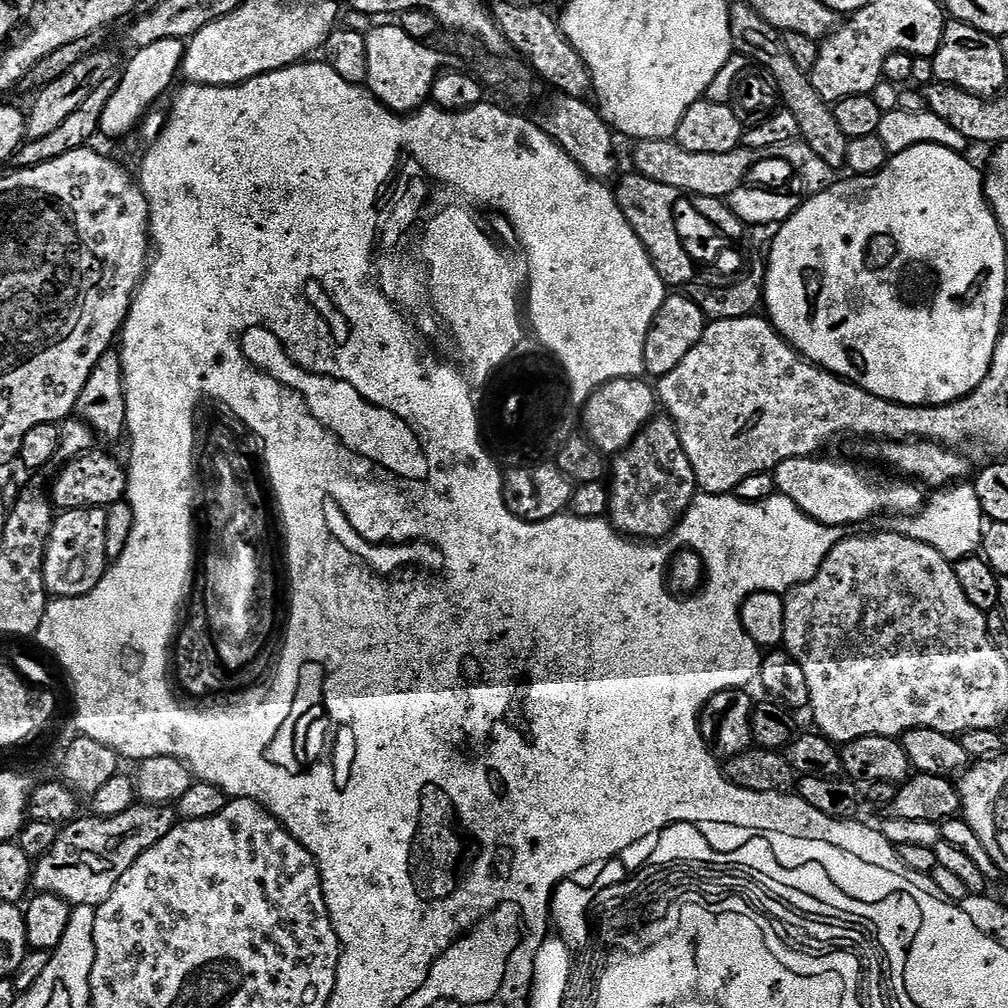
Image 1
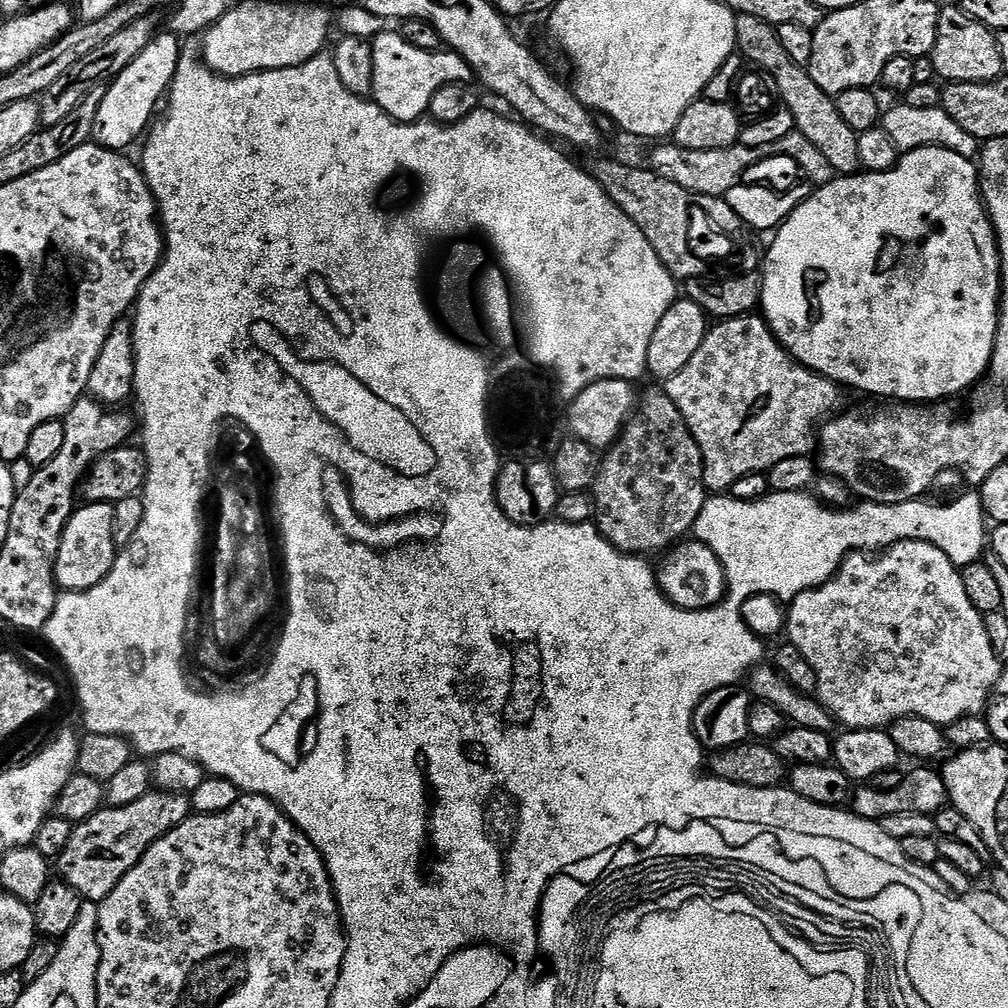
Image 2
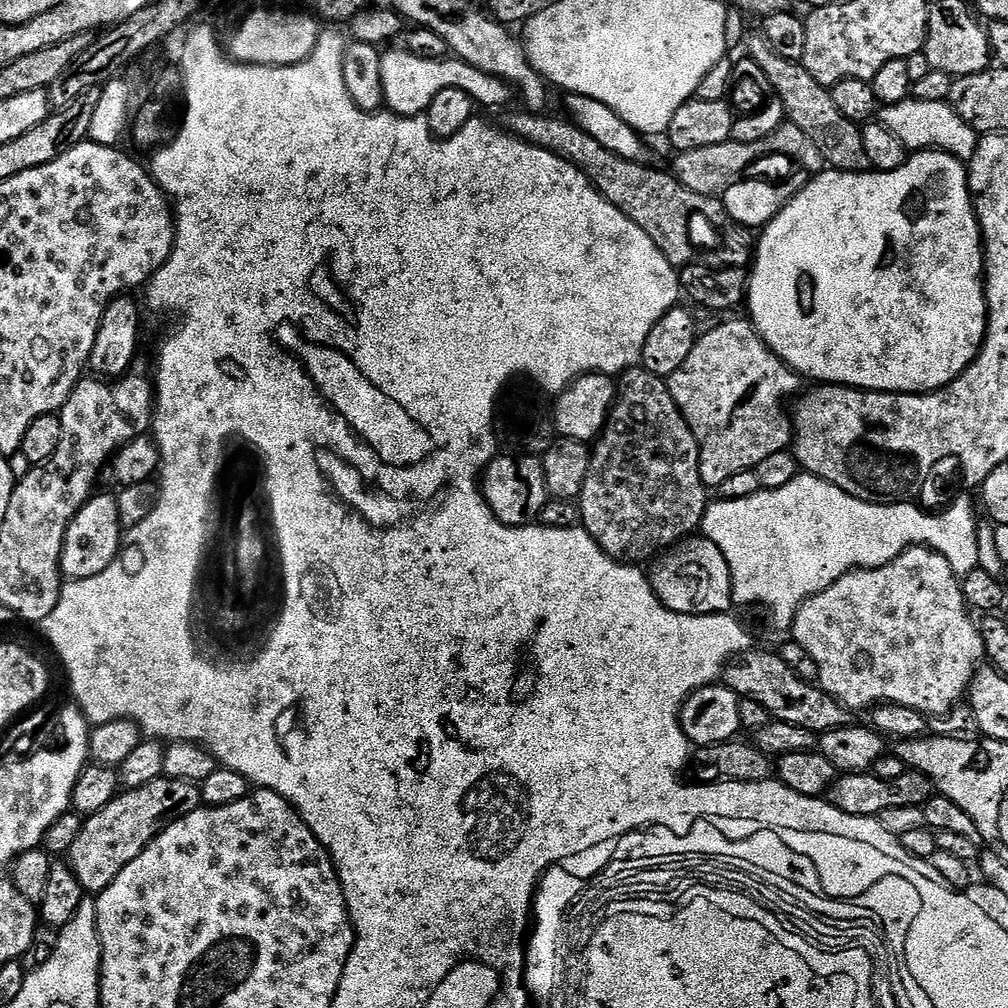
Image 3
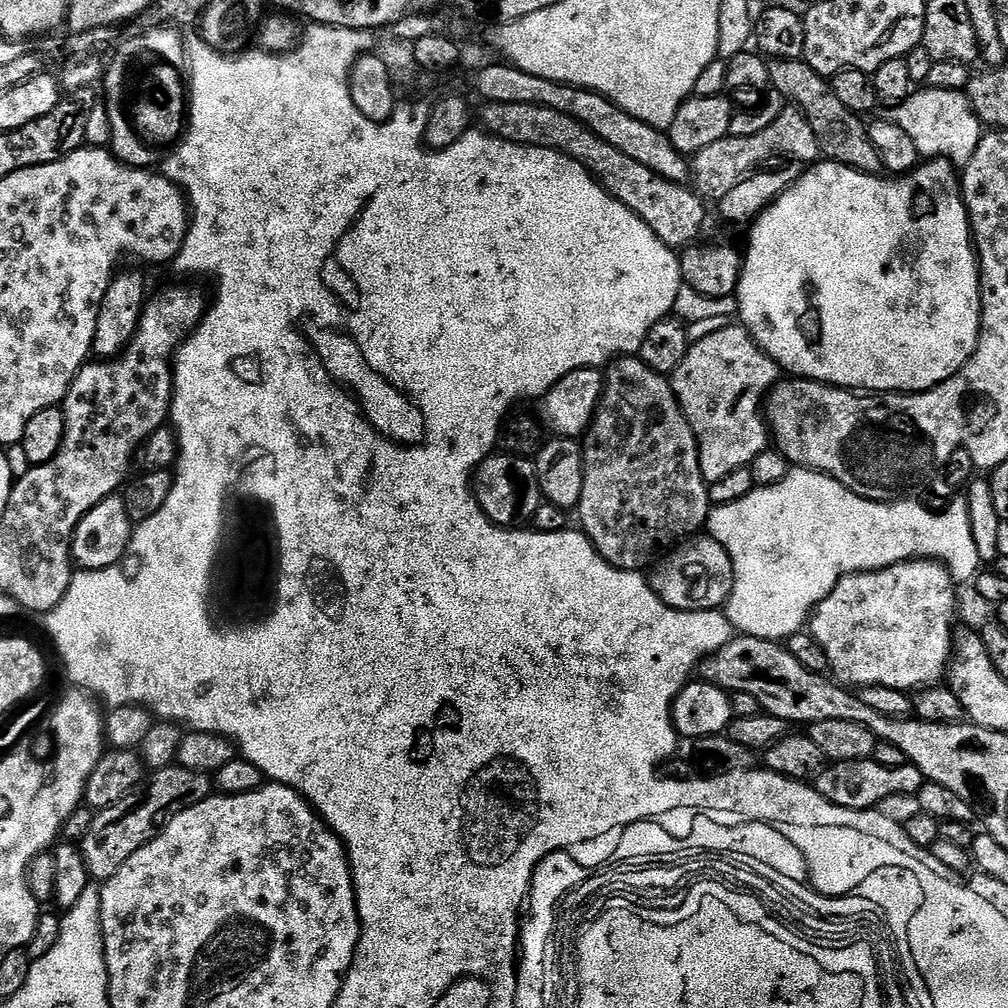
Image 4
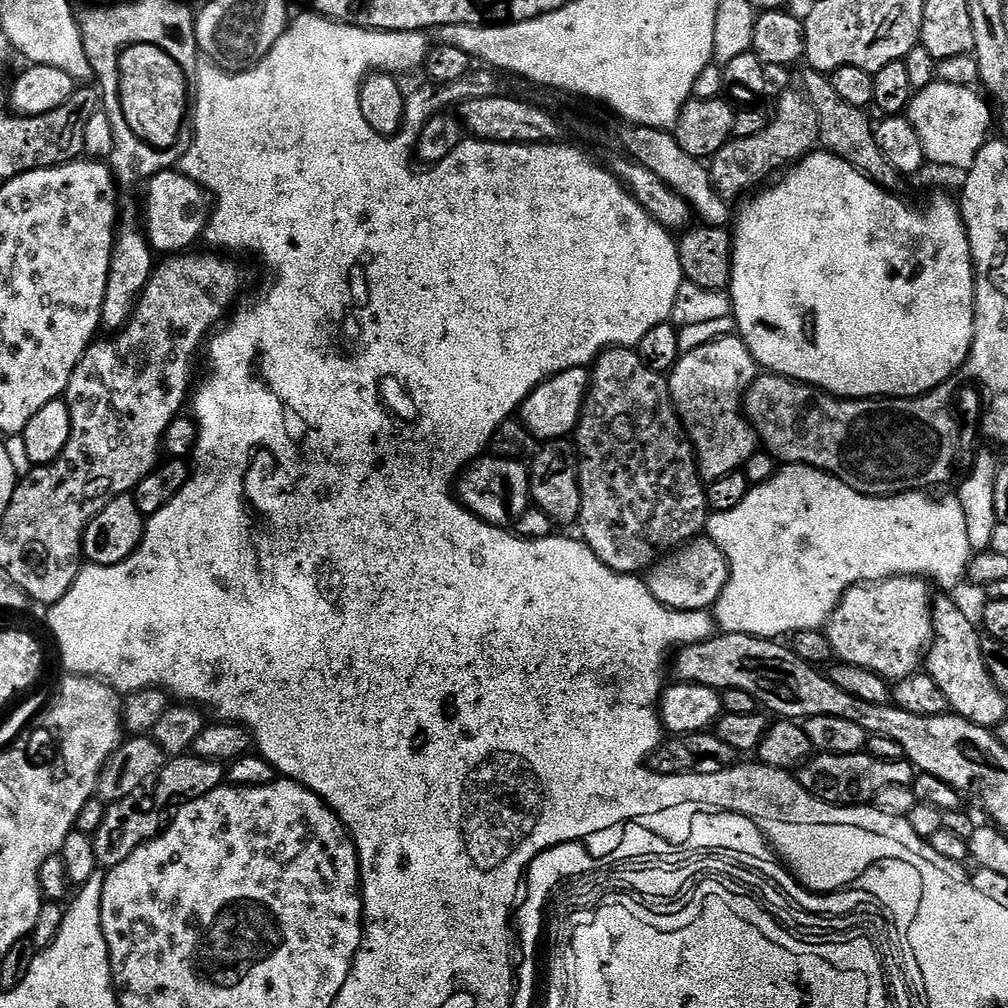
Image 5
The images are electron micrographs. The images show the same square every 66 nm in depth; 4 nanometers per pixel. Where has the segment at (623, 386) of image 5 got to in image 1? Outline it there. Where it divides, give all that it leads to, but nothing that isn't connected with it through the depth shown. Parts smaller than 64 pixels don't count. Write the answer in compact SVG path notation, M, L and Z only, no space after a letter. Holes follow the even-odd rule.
M667 415L652 419L632 439L632 445L611 461L608 516L612 527L629 538L660 542L671 537L697 495L694 466L690 466L690 458L682 450L682 438L678 438L675 422Z

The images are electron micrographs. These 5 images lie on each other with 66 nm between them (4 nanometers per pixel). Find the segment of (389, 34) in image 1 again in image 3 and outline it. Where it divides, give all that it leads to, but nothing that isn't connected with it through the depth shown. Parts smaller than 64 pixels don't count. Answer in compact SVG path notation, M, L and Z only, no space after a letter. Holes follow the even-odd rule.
M398 47L381 53L380 61L384 102L393 115L423 115L433 104L435 95L441 90L458 89L470 94L479 107L500 108L515 99L516 92L512 85L497 76L488 75L464 60L453 56L446 59L417 58L407 49Z

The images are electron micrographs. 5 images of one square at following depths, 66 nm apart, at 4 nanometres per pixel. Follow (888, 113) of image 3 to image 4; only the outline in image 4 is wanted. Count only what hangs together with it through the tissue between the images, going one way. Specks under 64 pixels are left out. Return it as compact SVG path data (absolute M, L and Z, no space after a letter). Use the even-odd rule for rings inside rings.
M930 87L919 89L902 106L893 109L890 118L913 139L921 157L948 160L956 168L969 164L984 133L984 126L973 111L967 95L958 91Z

